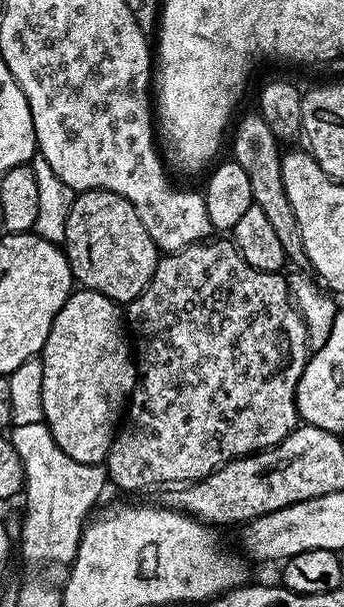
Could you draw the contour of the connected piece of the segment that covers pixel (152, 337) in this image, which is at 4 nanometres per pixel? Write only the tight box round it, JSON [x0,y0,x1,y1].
[104,237,308,491]

